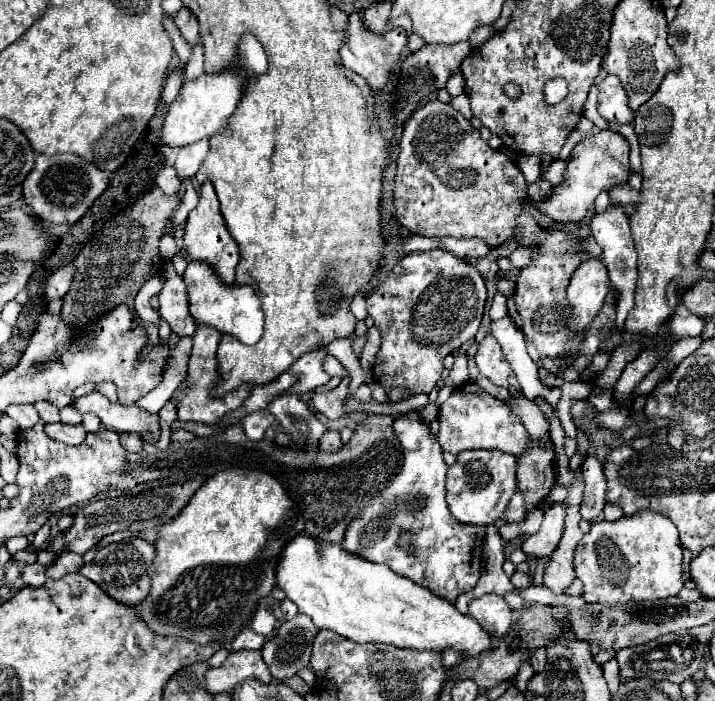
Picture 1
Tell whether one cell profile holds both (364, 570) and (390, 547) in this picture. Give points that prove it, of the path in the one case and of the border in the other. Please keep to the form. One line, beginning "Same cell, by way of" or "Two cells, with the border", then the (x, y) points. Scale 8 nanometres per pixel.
Two cells, with the border (340, 544), (344, 551), (354, 553), (354, 555), (370, 560), (372, 563), (387, 565), (398, 575), (408, 577), (414, 583), (428, 587)

